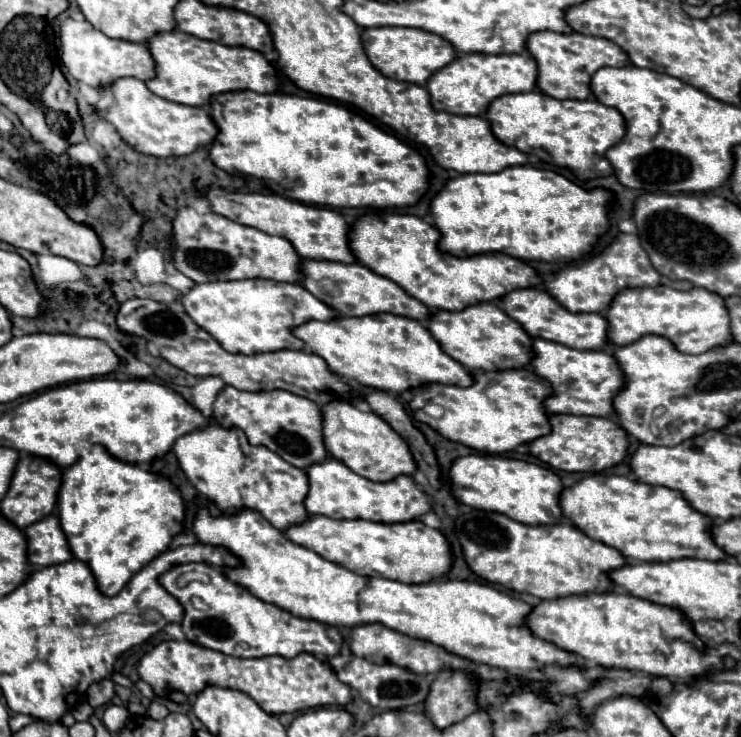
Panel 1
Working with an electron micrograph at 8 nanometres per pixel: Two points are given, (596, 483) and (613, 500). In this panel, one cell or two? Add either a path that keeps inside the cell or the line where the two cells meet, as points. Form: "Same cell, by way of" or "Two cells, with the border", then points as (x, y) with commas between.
Same cell, by way of (604, 489)

